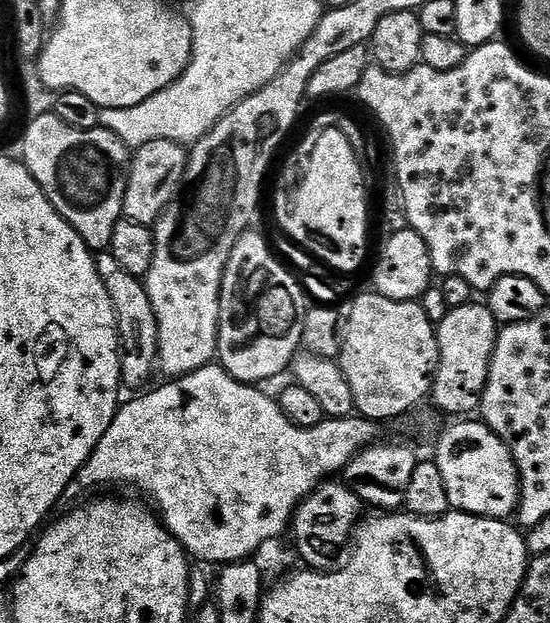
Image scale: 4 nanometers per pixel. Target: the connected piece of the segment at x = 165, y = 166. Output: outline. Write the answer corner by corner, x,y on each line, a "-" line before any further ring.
152,140
137,147
128,162
126,175
126,195
122,205
123,215
131,222
153,227
164,208
175,201
182,185
182,176
186,171
188,150
181,142
172,140

